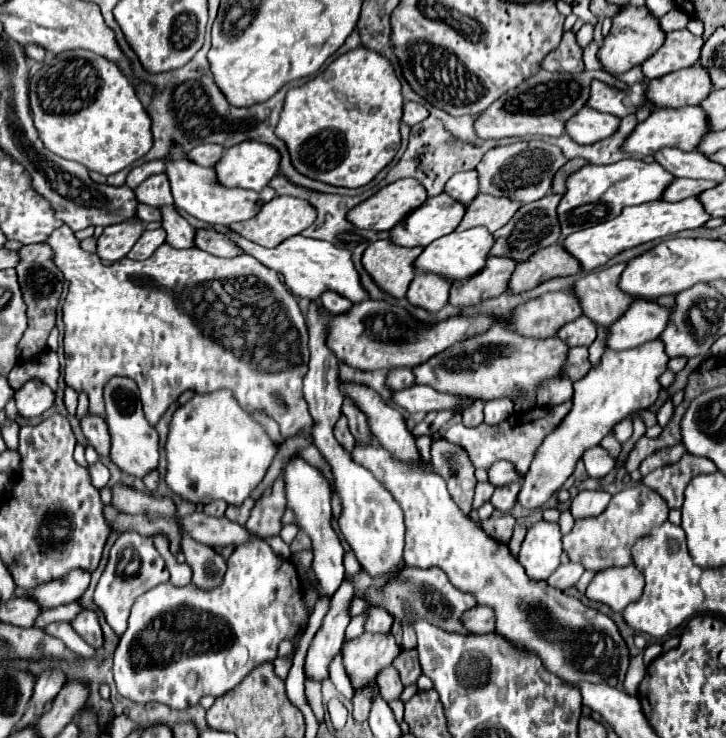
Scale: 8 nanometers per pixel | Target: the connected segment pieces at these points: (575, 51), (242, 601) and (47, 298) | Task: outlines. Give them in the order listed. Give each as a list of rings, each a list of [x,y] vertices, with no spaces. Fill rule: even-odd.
[[[564,32],[562,44],[542,60],[542,68],[548,72],[582,72],[582,48],[578,48],[576,34]]]
[[[252,540],[238,546],[226,562],[228,570],[218,588],[202,590],[192,584],[174,586],[164,582],[136,600],[128,630],[114,652],[114,680],[122,696],[134,702],[162,702],[176,710],[196,706],[202,696],[216,698],[232,690],[256,666],[272,662],[282,640],[294,642],[302,634],[310,618],[310,608],[302,596],[298,570],[290,560],[276,556],[266,540]]]
[[[46,242],[22,246],[18,250],[18,256],[20,256],[20,262],[16,266],[16,272],[18,272],[18,282],[24,294],[24,302],[28,306],[28,330],[24,332],[18,344],[18,358],[32,360],[34,356],[46,350],[48,334],[56,326],[56,308],[62,294],[62,286],[64,286],[64,276],[54,264],[54,250]]]

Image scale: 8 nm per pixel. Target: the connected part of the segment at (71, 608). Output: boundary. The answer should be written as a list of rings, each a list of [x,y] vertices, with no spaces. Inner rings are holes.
[[[74,602],[74,604],[62,604],[62,608],[50,608],[50,612],[44,612],[44,614],[36,620],[36,626],[38,626],[38,628],[44,628],[46,624],[56,622],[56,620],[70,622],[74,616],[78,616],[80,610],[82,610],[80,602]]]

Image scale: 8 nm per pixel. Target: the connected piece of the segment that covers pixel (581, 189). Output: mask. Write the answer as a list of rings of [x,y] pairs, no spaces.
[[[626,158],[610,166],[582,166],[566,180],[566,194],[558,204],[558,222],[562,228],[562,238],[582,228],[590,228],[604,220],[616,218],[624,206],[658,200],[672,178],[674,176],[670,176],[670,172],[666,172],[658,162],[646,164],[638,158]]]

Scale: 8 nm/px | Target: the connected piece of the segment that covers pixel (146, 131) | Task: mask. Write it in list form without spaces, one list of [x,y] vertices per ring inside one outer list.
[[[68,50],[56,56],[46,56],[42,68],[30,80],[30,110],[44,146],[60,158],[84,164],[100,174],[116,174],[140,160],[152,148],[150,116],[144,110],[132,82],[122,74],[116,62],[94,52]]]

